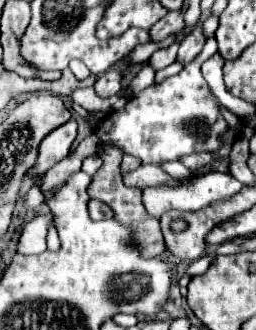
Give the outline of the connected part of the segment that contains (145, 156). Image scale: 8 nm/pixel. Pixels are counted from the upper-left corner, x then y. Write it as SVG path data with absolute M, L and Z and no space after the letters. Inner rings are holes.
M211 37L197 59L185 65L181 73L165 79L157 87L145 89L135 99L131 99L123 111L109 113L95 131L99 139L103 143L111 141L125 153L139 157L143 165L161 165L165 161L179 161L191 153L217 151L217 147L221 147L221 135L229 129L229 125L223 119L223 107L201 75L201 65L215 53L217 41ZM197 125L203 125L203 131L197 131Z

